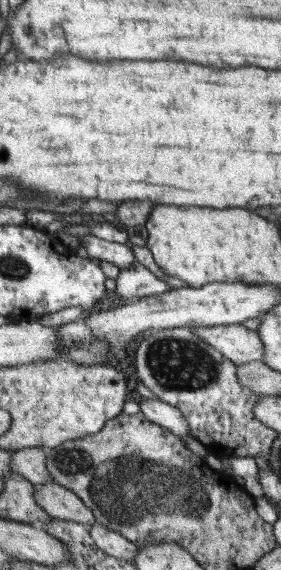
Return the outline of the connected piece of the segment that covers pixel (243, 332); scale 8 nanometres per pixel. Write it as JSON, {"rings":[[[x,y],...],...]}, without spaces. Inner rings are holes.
{"rings":[[[240,324],[230,326],[204,326],[204,328],[190,328],[194,334],[204,338],[206,344],[214,346],[220,354],[230,358],[234,364],[246,362],[262,362],[264,360],[264,346],[260,336],[254,330],[248,330]]]}

